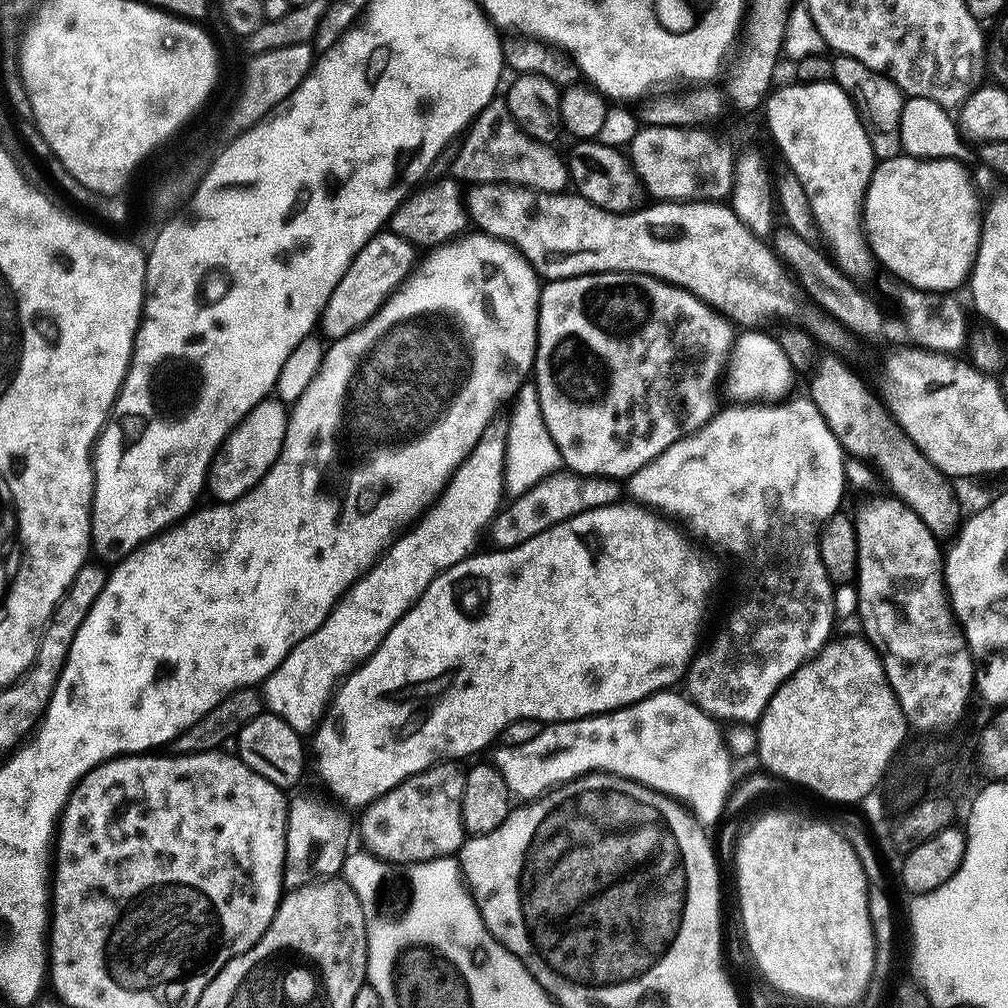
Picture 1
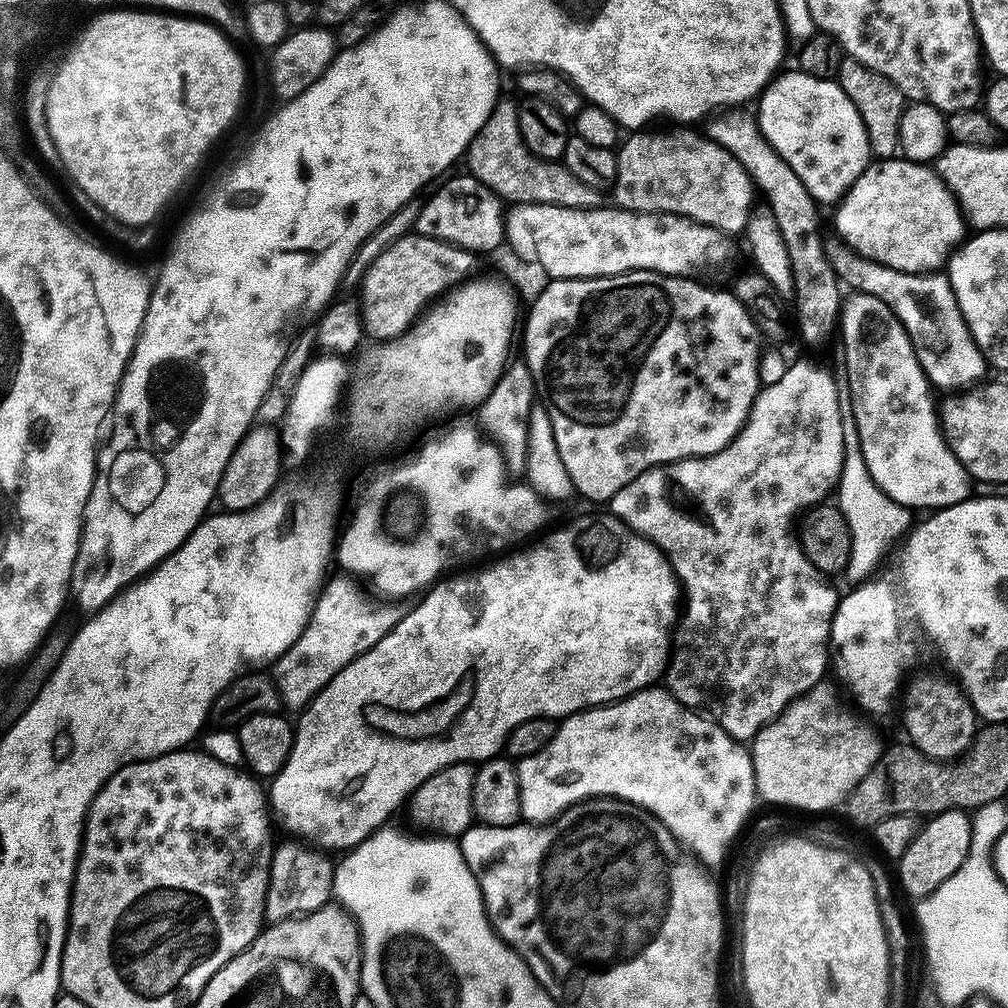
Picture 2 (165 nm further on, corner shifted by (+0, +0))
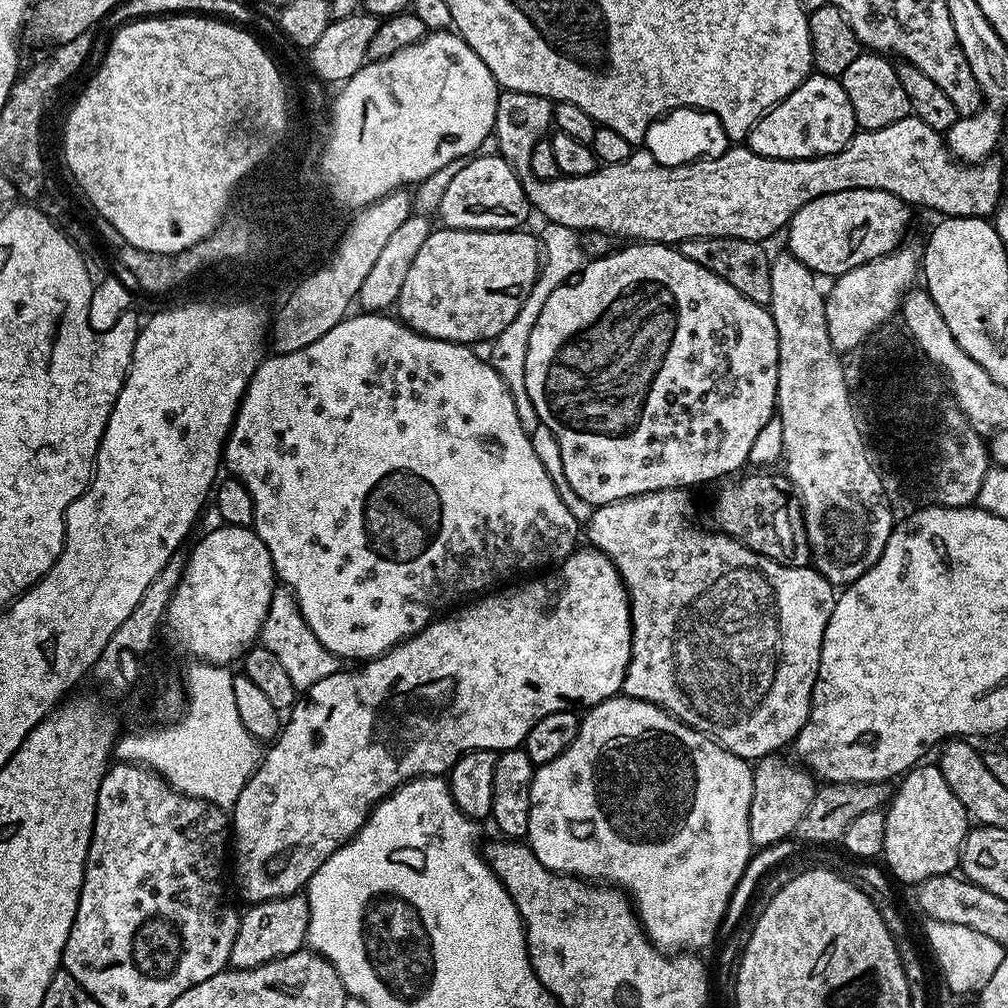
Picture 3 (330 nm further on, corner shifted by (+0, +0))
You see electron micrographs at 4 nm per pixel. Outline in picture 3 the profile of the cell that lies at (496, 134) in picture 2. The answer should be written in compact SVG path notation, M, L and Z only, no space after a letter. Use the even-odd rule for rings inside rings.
M501 91L498 98L498 106L496 107L496 126L494 129L494 141L496 140L495 151L505 162L518 174L518 178L522 182L522 190L526 194L529 205L533 209L536 208L545 217L545 221L553 224L561 224L573 230L579 230L581 233L602 232L616 236L629 236L627 239L632 242L651 242L654 244L667 244L669 246L679 245L682 240L690 238L702 238L703 236L729 236L736 239L750 239L754 241L767 241L767 236L772 236L776 231L787 229L788 223L794 218L794 214L798 214L798 210L802 210L802 206L806 206L806 202L814 202L814 198L822 198L826 194L838 194L842 190L854 190L855 188L869 188L870 190L886 190L890 194L894 194L905 204L915 206L921 204L924 208L933 208L936 212L941 212L941 217L949 216L982 216L991 217L996 209L1000 207L1000 198L1005 195L1004 188L1004 172L995 164L995 159L989 158L979 164L965 164L956 159L948 150L945 137L939 132L935 132L930 126L926 126L926 122L922 122L922 118L909 115L902 118L898 122L894 122L890 126L882 126L882 130L863 130L857 131L855 136L850 138L850 142L846 142L846 146L842 150L838 150L838 154L830 154L829 156L819 156L818 158L810 158L809 160L771 160L765 156L758 155L747 146L732 146L721 157L712 159L699 159L692 163L674 165L672 168L666 165L660 165L651 154L645 150L634 150L630 154L630 158L626 158L626 162L618 162L617 164L606 164L597 167L596 171L586 174L585 176L556 176L552 180L539 180L534 174L534 170L530 170L530 154L534 151L534 146L538 141L545 139L549 135L550 129L553 127L552 119L553 101L548 100L545 96L538 94L526 94L525 92Z

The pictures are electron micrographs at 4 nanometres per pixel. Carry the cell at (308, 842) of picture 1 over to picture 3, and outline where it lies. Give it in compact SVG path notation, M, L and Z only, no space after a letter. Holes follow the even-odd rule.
M307 895L283 896L273 900L263 900L261 904L252 904L248 909L243 909L240 925L238 926L238 938L234 938L234 950L230 961L233 968L253 968L262 966L271 960L277 960L283 956L289 956L301 951L308 939L308 923L310 922L310 906Z

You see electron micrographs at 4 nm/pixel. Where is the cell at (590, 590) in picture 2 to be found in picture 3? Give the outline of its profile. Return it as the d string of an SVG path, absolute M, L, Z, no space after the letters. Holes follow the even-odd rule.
M580 546L551 570L540 575L544 574L537 580L525 579L520 582L525 584L517 583L516 589L508 586L503 590L481 595L457 607L451 614L441 615L418 634L394 645L383 656L353 667L356 668L353 672L341 670L330 674L330 678L322 678L322 682L310 686L297 699L283 721L279 736L269 747L273 748L263 753L256 773L248 779L246 786L242 786L236 804L230 809L230 836L234 841L234 852L236 848L236 880L240 883L241 894L248 902L261 904L263 900L297 895L320 869L322 862L326 862L326 858L330 858L353 836L357 836L372 809L401 784L418 776L447 773L466 752L476 752L481 748L499 754L507 752L509 748L521 747L526 734L530 734L530 726L534 726L538 718L546 718L546 714L593 708L595 704L610 699L623 689L629 658L632 656L631 613L628 592L625 591L624 583L616 567L612 565L611 558L597 548Z

